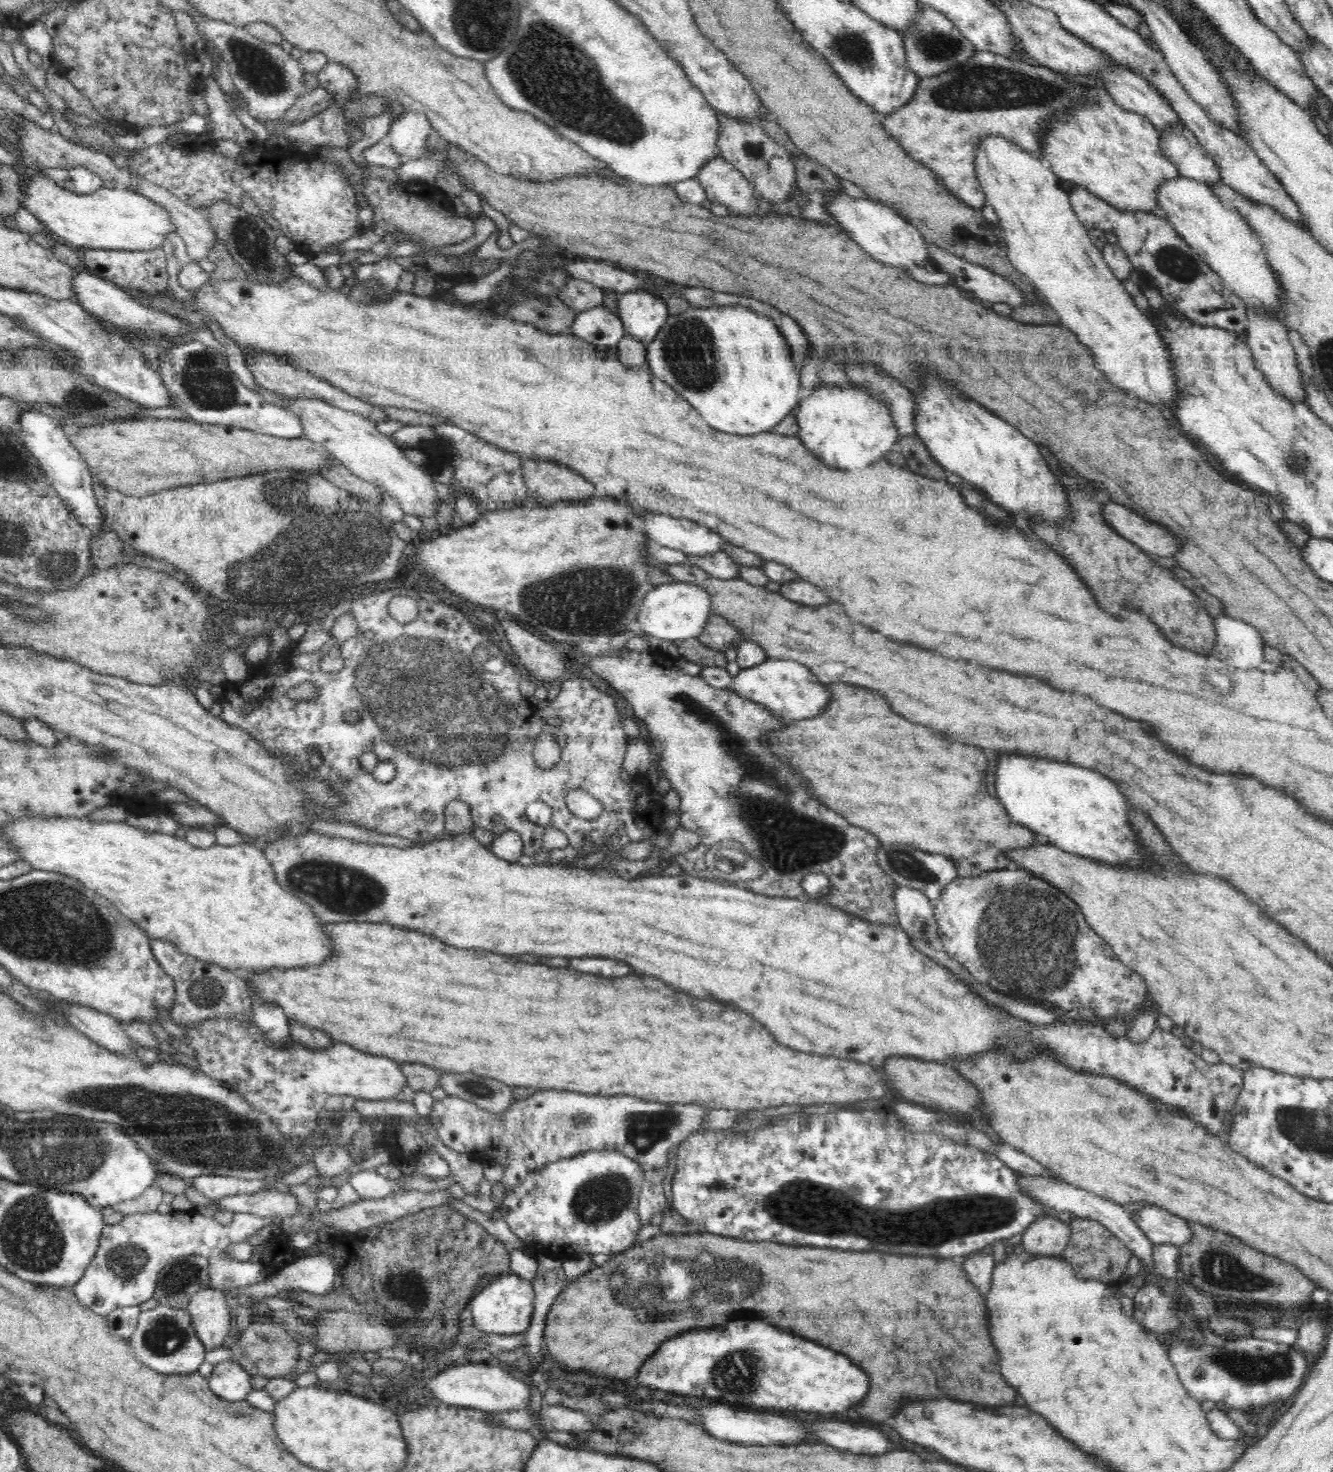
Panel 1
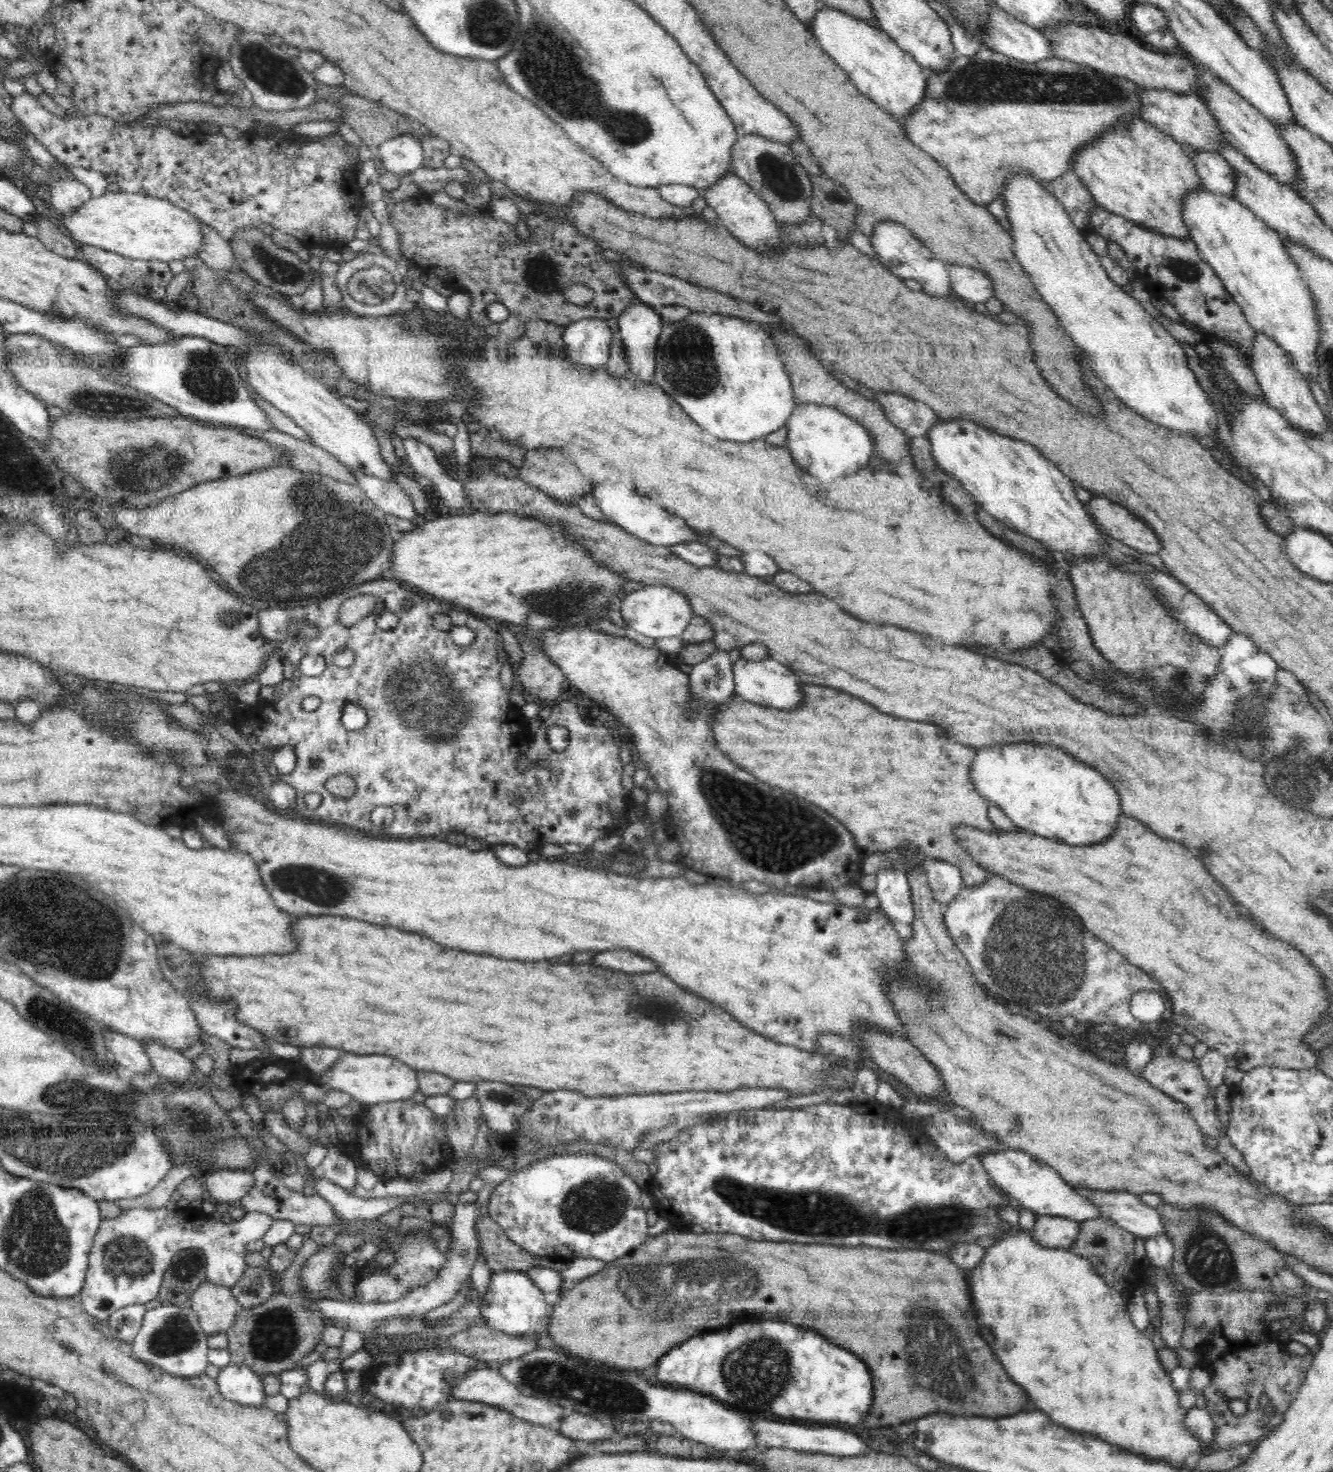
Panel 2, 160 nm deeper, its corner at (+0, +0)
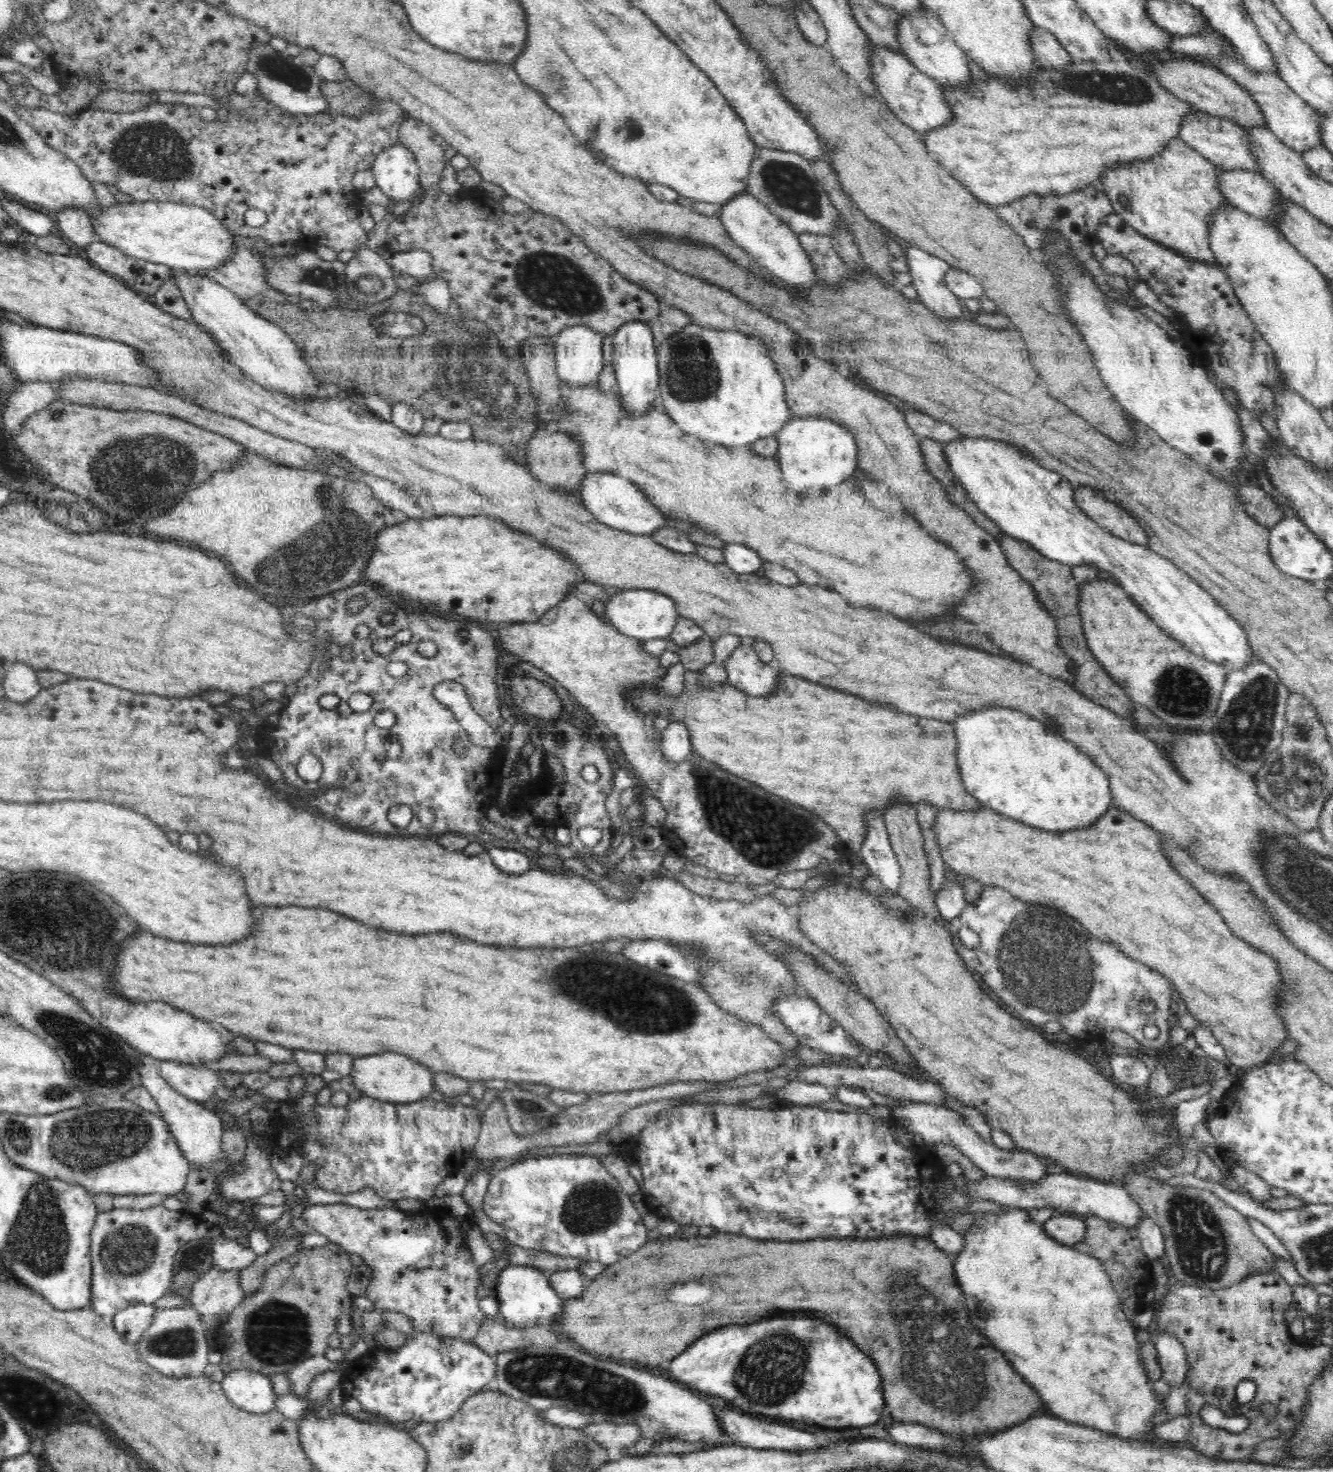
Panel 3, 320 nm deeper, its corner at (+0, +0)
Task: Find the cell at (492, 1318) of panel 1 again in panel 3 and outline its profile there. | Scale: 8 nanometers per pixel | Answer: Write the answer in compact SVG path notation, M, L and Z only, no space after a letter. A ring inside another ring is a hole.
M509 1264L500 1272L495 1289L499 1302L497 1319L510 1328L523 1329L534 1325L549 1326L557 1321L565 1302L565 1299L550 1287L547 1275L541 1270L524 1265Z

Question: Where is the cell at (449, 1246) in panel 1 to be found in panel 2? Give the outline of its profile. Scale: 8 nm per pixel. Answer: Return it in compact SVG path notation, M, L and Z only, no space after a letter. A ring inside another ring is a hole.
M489 1216L477 1220L476 1232L481 1238L481 1252L485 1255L487 1264L492 1272L522 1271L539 1266L538 1257L512 1242L500 1226Z

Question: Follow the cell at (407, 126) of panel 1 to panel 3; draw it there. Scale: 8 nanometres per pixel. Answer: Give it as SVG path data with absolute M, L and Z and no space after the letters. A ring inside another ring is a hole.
M394 144L378 153L378 156L371 164L371 171L374 175L375 186L393 203L408 202L408 204L419 204L422 200L415 200L424 195L424 190L420 186L420 167L414 157L414 153L400 144Z

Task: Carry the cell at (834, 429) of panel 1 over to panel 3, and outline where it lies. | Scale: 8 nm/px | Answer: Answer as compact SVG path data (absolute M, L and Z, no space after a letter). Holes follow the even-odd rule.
M791 417L774 436L778 440L776 456L782 482L794 494L820 494L836 484L842 484L856 470L857 444L853 434L829 418Z

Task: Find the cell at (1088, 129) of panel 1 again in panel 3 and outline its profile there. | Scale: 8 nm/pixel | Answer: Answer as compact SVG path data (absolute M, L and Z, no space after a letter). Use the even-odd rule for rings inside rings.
M1174 138L1166 148L1147 160L1138 160L1130 164L1112 164L1104 170L1100 185L1104 195L1111 201L1115 214L1120 216L1139 234L1156 241L1158 244L1183 254L1190 261L1210 263L1220 268L1210 249L1211 217L1215 211L1226 209L1230 205L1218 185L1218 166L1204 158L1198 151L1190 148L1182 139Z

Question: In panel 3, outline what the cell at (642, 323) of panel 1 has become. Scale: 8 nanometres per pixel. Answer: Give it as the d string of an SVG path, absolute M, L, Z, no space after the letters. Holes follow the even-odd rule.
M630 320L622 324L613 335L613 369L616 375L616 390L623 409L630 416L646 414L655 403L659 403L659 366L656 343L648 322Z

